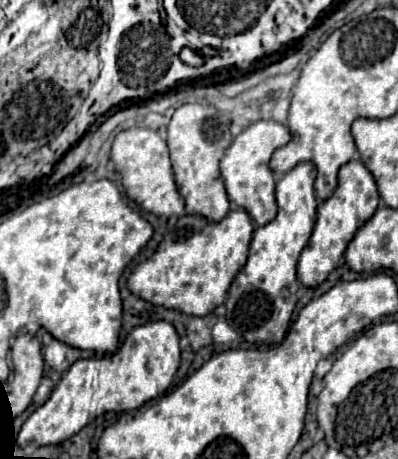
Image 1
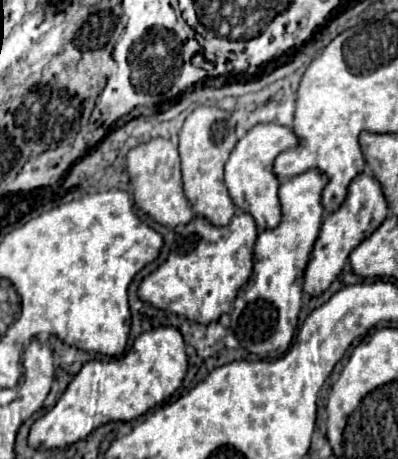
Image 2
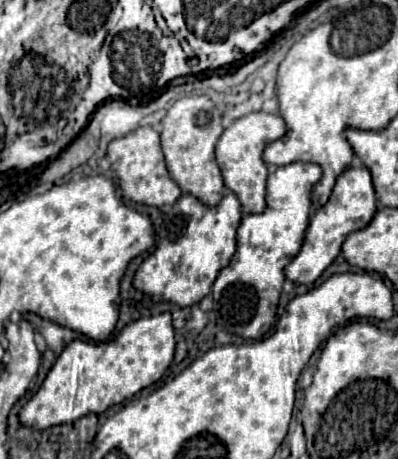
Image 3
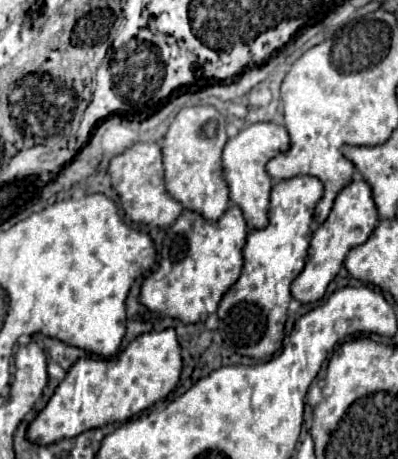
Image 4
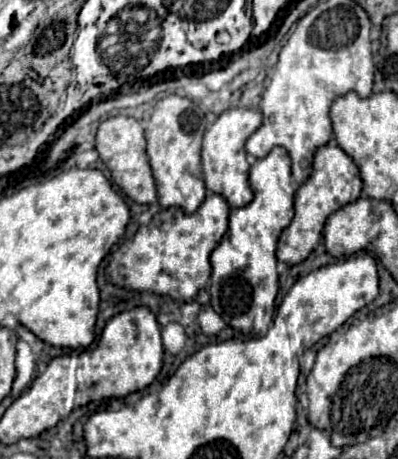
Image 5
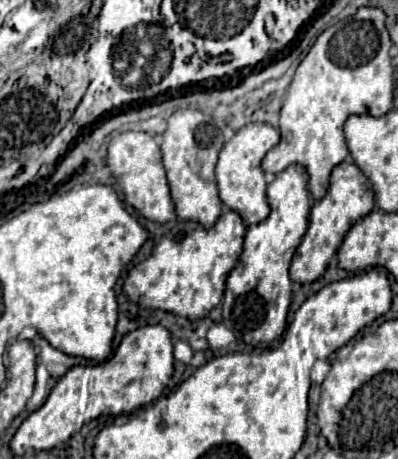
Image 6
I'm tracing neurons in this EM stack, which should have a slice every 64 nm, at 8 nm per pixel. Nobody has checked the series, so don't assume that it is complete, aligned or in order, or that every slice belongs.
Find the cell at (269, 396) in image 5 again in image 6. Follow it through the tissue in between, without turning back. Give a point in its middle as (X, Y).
(233, 428)

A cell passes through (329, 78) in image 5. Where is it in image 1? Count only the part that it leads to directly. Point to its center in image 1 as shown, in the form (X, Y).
(329, 97)

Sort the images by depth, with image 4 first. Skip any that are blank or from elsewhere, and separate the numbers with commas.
4, 3, 2, 1, 6, 5

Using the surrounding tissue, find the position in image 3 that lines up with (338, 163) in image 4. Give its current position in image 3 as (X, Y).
(339, 152)

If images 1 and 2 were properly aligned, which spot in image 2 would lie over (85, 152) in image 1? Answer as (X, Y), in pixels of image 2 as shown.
(98, 159)

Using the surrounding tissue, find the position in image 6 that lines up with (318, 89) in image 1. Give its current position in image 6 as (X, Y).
(309, 92)

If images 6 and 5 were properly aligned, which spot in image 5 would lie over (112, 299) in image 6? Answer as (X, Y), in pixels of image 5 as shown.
(96, 284)

